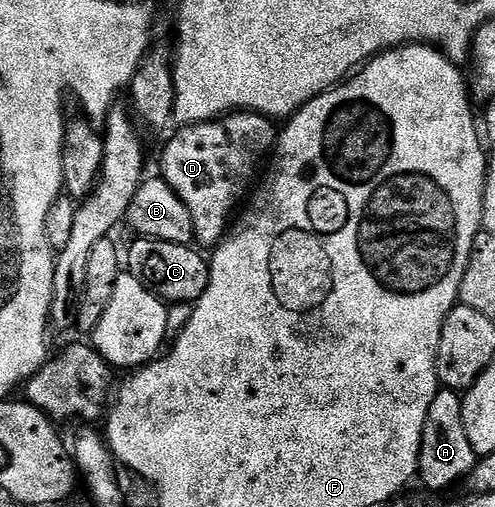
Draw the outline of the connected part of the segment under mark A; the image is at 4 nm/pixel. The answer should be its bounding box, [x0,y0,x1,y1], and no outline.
[419,388,477,489]

